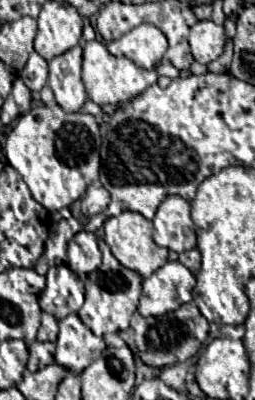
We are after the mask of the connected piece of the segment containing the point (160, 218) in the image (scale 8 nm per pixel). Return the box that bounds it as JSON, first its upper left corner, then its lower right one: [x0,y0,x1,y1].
[153,195,197,253]

